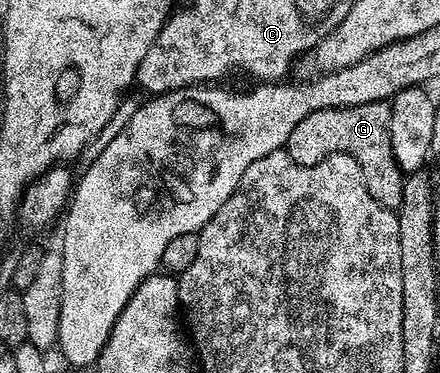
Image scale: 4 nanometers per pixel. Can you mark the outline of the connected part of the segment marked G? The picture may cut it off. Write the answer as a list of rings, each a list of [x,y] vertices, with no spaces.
[[[389,101],[363,103],[359,107],[346,109],[315,111],[305,116],[303,123],[299,123],[295,131],[291,131],[291,139],[287,139],[284,150],[300,165],[314,165],[333,153],[351,155],[363,171],[367,191],[371,191],[371,195],[383,207],[396,210],[400,203],[403,174],[391,151],[390,123]]]

